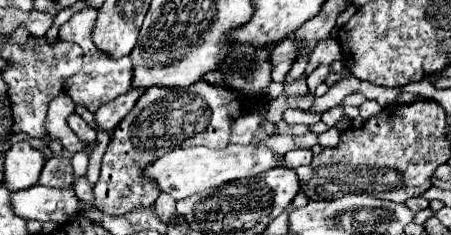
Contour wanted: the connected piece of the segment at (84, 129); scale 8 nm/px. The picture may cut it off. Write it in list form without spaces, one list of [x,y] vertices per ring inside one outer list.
[[[71,113],[69,117],[67,117],[67,125],[79,135],[79,139],[81,141],[91,141],[91,145],[89,145],[89,149],[85,149],[87,153],[91,153],[91,149],[93,149],[93,143],[95,143],[95,131],[77,115],[77,113]]]

